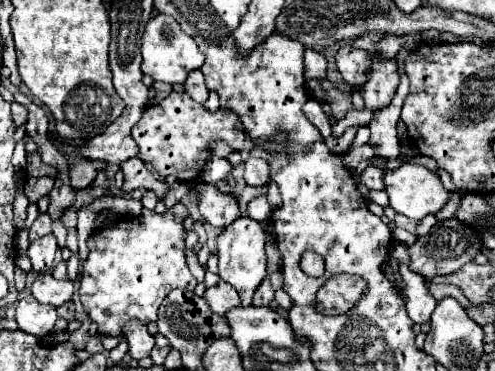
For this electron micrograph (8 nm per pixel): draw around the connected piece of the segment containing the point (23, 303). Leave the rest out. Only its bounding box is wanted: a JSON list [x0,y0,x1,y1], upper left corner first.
[17,295,57,337]

